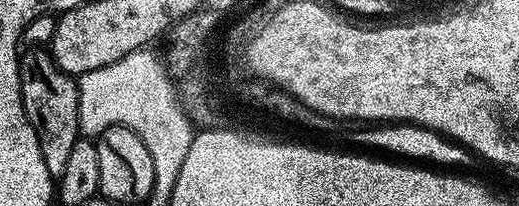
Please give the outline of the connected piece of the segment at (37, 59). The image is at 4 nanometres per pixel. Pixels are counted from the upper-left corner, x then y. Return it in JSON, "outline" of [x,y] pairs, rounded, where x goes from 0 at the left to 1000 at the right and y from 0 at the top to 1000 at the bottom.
{"outline":[[[64,218],[58,248],[39,272],[37,320],[40,330],[40,485],[48,558],[56,597],[67,626],[75,665],[75,743],[83,743],[83,801],[91,801],[96,850],[114,859],[121,830],[121,801],[129,801],[129,762],[152,670],[148,612],[148,383],[110,320],[108,291],[92,243]]]}

